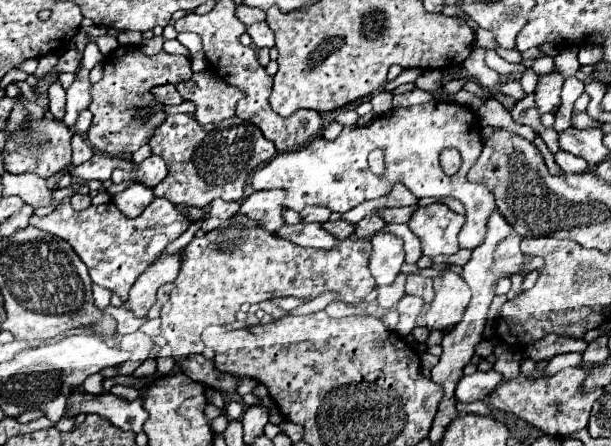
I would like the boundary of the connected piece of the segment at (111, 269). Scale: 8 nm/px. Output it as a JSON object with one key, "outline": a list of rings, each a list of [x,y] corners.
{"outline":[[[156,198],[138,218],[128,220],[120,216],[120,210],[112,202],[102,206],[90,206],[82,212],[76,212],[70,204],[60,204],[48,216],[32,216],[30,224],[50,232],[58,238],[64,238],[72,250],[82,258],[82,262],[90,270],[90,278],[94,284],[104,286],[120,296],[122,302],[128,300],[128,292],[136,278],[158,260],[158,256],[166,250],[170,242],[174,242],[180,234],[186,232],[190,220],[188,216],[176,208],[172,202],[164,198]]]}

